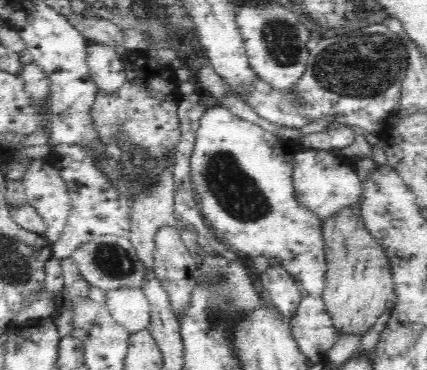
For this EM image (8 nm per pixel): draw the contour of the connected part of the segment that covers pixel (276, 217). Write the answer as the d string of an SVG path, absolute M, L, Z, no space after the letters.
M222 104L216 105L213 108L207 109L202 118L199 120L199 129L195 138L195 145L190 157L191 162L191 179L193 180L193 187L198 199L198 204L201 207L201 212L207 225L211 226L214 231L218 232L218 235L222 237L225 243L233 249L239 255L246 257L247 259L253 259L258 256L266 257L266 259L275 258L279 261L279 264L285 269L294 280L302 284L304 293L310 296L323 296L326 289L326 254L324 249L324 236L323 236L323 222L318 216L315 216L306 206L300 204L296 199L296 191L294 191L293 183L293 166L294 166L294 152L286 139L281 139L278 135L274 135L267 130L264 130L261 126L248 122L235 113L228 110Z

